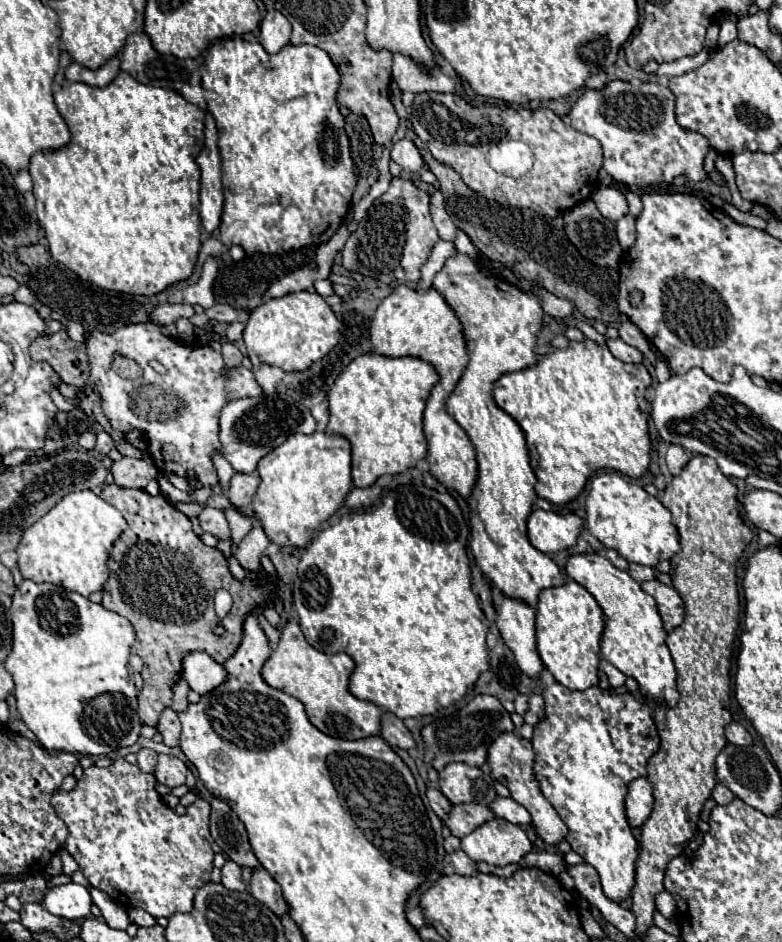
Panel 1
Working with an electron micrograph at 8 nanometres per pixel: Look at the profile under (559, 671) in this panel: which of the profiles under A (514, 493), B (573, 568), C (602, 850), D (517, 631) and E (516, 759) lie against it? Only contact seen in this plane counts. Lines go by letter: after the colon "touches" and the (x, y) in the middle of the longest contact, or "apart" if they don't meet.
A: touches (546, 588)
B: touches (598, 605)
C: touches (575, 689)
D: touches (535, 639)
E: apart

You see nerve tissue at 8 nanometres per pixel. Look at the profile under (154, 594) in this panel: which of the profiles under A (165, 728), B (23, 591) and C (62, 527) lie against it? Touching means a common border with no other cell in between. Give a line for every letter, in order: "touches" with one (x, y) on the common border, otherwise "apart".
A: touches (160, 715)
B: touches (126, 619)
C: touches (116, 538)

